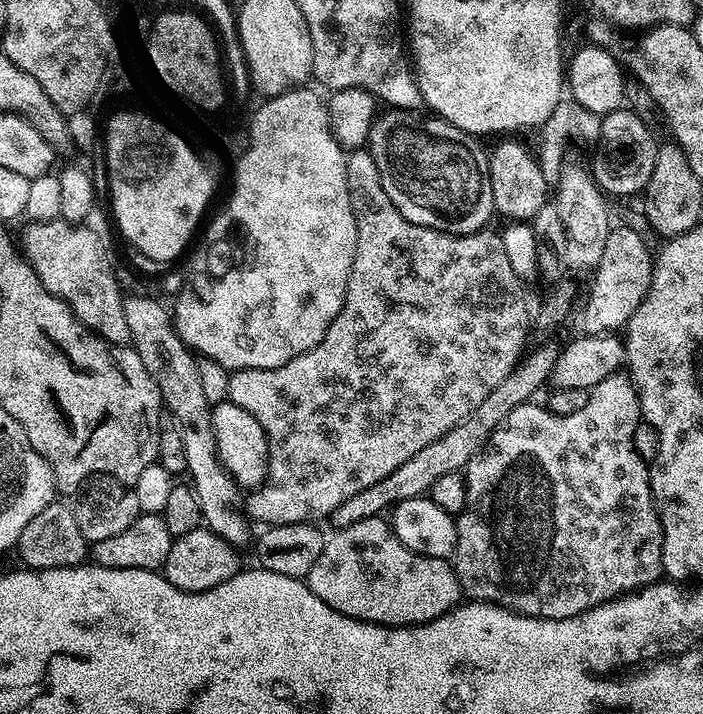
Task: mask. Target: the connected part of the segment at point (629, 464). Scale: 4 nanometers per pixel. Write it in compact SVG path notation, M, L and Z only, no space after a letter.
M615 374L608 378L602 379L597 385L591 388L588 394L586 406L582 406L582 410L578 410L578 414L566 414L565 416L556 416L549 412L547 407L536 405L536 402L529 402L518 406L518 410L510 410L510 414L498 425L489 437L484 449L468 463L466 469L466 479L468 482L468 493L466 494L466 506L456 520L456 554L454 557L454 567L456 576L460 579L460 586L465 597L471 598L476 602L486 604L498 604L502 608L509 608L512 612L519 612L522 616L538 616L546 620L557 620L558 618L570 618L582 614L591 608L597 608L599 604L605 604L611 600L618 600L625 594L640 591L641 588L647 588L649 584L655 584L661 579L664 563L662 562L662 526L660 525L660 516L656 513L656 503L652 497L652 477L650 475L649 461L642 459L634 450L634 430L642 423L640 414L640 399L636 393L636 388L631 379L624 374Z

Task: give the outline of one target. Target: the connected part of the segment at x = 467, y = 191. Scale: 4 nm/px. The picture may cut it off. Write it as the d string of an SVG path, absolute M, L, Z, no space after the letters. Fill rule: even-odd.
M402 108L384 111L375 117L366 147L378 166L382 190L386 190L386 198L394 202L398 214L418 226L448 232L451 236L465 236L470 232L481 231L487 225L484 223L494 216L494 194L490 190L490 178L482 171L482 160L456 140L439 140L420 128L408 128L413 116L411 111Z

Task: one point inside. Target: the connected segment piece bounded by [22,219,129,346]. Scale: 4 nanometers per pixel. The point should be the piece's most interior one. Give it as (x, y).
(65, 255)

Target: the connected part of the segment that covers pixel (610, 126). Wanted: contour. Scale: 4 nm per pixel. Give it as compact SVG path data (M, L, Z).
M621 106L608 116L599 121L600 141L596 144L596 153L592 156L592 176L597 189L601 193L612 198L630 198L635 194L643 193L644 187L650 182L650 174L654 174L654 162L656 161L656 150L658 147L657 137L652 136L648 129L646 120L643 120L636 112L631 112L628 106Z

